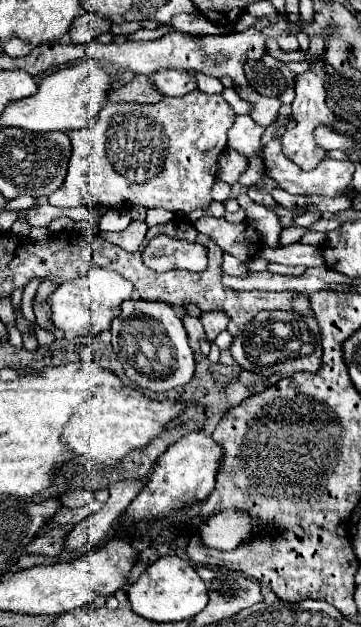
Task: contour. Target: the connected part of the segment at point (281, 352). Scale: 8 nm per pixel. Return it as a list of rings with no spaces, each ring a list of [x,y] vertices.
[[[259,312],[251,320],[241,336],[235,336],[231,344],[231,354],[249,372],[261,376],[291,376],[295,372],[317,372],[321,366],[321,332],[313,316],[303,316],[299,312]]]

